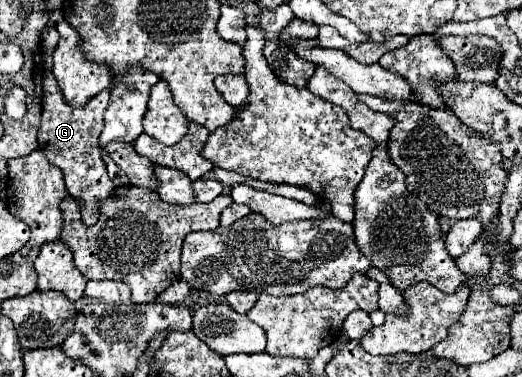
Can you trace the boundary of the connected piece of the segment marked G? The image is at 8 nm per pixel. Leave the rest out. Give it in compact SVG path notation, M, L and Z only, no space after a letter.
M52 75L44 77L42 87L44 87L42 125L38 131L40 149L48 157L48 161L64 173L68 195L78 199L82 205L82 221L86 221L86 225L94 225L98 221L98 203L114 191L114 183L106 173L106 165L98 145L98 137L104 127L104 111L108 107L110 91L106 89L98 93L92 101L88 101L84 107L74 109L64 103L64 97Z

